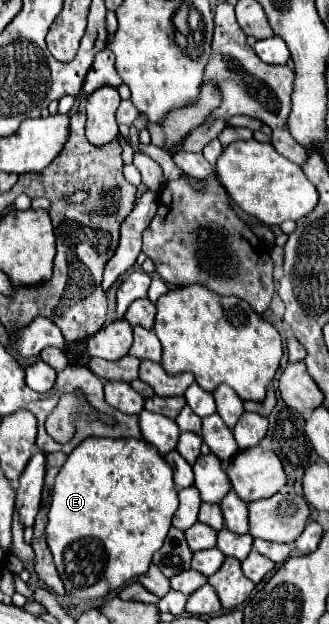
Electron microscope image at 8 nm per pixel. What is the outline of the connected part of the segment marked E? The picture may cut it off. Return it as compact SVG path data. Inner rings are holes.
M88 437L84 439L66 459L66 463L62 465L60 473L56 475L54 481L54 491L52 491L52 503L48 509L48 525L46 525L46 541L48 541L48 549L54 557L56 569L60 573L60 579L64 581L64 587L70 591L70 595L78 597L78 599L102 599L108 595L108 591L122 587L124 583L128 583L134 577L140 577L142 573L148 571L148 565L152 561L152 555L162 547L168 529L170 529L170 519L174 515L174 511L178 509L178 491L176 485L172 481L172 467L166 465L164 457L144 439L110 439L110 437Z

